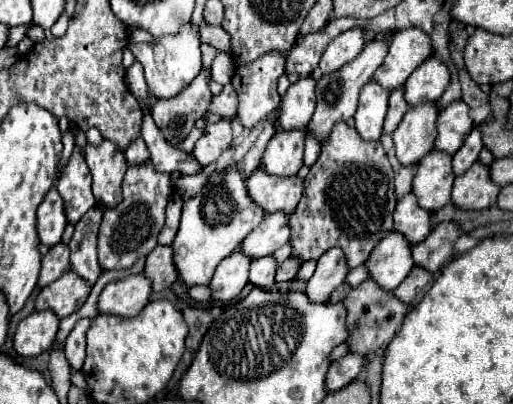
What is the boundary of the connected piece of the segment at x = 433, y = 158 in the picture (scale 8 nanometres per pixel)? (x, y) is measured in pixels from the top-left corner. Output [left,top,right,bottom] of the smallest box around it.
[413,149,453,213]

